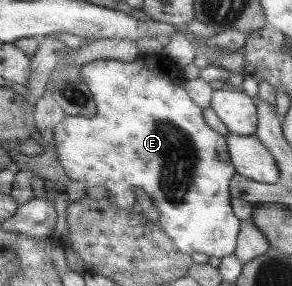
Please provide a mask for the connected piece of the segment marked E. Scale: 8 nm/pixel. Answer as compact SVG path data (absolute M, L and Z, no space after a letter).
M148 54L141 55L135 58L135 60L130 62L119 61L115 59L98 59L87 63L81 67L81 81L85 82L91 88L93 92L95 101L97 102L98 111L97 115L94 116L67 116L63 122L59 123L55 128L56 147L57 147L57 157L61 161L61 165L65 167L68 180L73 179L81 182L86 189L91 187L103 187L105 193L107 194L107 200L113 202L118 209L126 210L131 213L140 213L140 206L136 203L134 190L141 189L147 197L151 200L153 206L159 213L158 225L165 231L169 240L173 242L176 249L185 255L193 255L195 253L201 253L207 257L223 258L234 254L236 249L236 238L238 232L240 231L241 222L235 217L232 212L230 205L230 197L228 191L228 183L231 176L235 174L234 166L230 161L230 155L228 154L228 149L226 146L225 137L219 135L216 131L213 131L211 127L207 127L205 120L203 119L202 108L195 105L195 101L191 101L191 98L187 95L187 92L183 91L183 87L175 81L179 81L179 77L175 79L169 77L169 73L165 73L161 67L147 67L147 65L157 65L159 63L160 54Z

